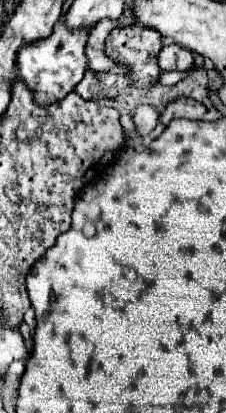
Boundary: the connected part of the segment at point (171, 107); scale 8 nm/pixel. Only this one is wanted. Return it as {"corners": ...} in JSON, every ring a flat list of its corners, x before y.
{"corners":[[179,99,179,101,171,101,163,111,161,111,161,117,159,121,167,127,171,119,177,119,177,117,185,117,185,119,203,119,205,115,205,107,193,99]]}

